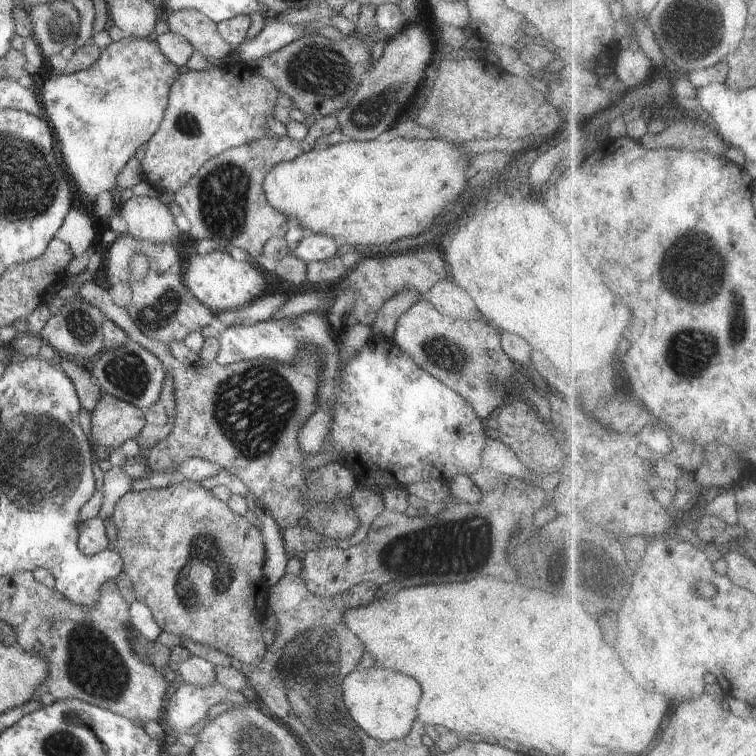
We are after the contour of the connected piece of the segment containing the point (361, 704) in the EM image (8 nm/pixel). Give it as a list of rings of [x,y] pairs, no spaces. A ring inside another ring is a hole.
[[[372,666],[365,670],[349,672],[342,684],[344,704],[352,720],[368,735],[376,740],[386,742],[404,738],[417,720],[417,706],[422,698],[420,684],[414,678]]]

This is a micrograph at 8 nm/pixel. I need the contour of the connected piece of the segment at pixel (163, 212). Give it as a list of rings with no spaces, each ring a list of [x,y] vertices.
[[[136,196],[122,201],[120,216],[128,231],[125,236],[154,242],[154,244],[175,243],[180,229],[174,222],[174,215],[160,199]]]

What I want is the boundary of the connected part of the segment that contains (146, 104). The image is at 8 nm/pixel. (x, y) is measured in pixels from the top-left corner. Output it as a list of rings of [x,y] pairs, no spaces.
[[[123,36],[120,40],[112,41],[106,48],[101,51],[100,58],[96,60],[90,68],[78,71],[72,74],[53,74],[42,86],[42,106],[46,112],[46,118],[50,122],[50,127],[55,136],[56,149],[60,155],[63,167],[69,175],[72,185],[78,189],[82,201],[87,204],[95,204],[98,195],[104,191],[115,193],[118,182],[116,176],[124,170],[124,166],[128,160],[134,157],[138,152],[138,148],[146,145],[148,140],[154,136],[164,118],[164,112],[169,104],[169,90],[172,84],[176,82],[176,78],[180,75],[179,66],[172,64],[165,56],[164,53],[158,48],[156,41],[144,40],[144,38],[134,38]]]

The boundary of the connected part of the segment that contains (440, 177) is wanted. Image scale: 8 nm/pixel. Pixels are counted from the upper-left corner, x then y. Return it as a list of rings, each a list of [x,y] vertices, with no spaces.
[[[395,137],[389,142],[378,141],[377,139],[371,141],[349,141],[336,143],[329,147],[317,147],[302,156],[298,156],[296,160],[290,160],[290,162],[282,162],[272,168],[266,178],[264,178],[263,189],[266,195],[268,204],[272,205],[274,210],[282,212],[289,216],[291,221],[300,225],[303,229],[315,233],[322,233],[326,236],[335,238],[339,243],[349,244],[352,248],[356,244],[360,246],[370,245],[379,246],[380,244],[390,244],[395,240],[401,238],[408,238],[408,236],[418,236],[421,232],[429,232],[430,224],[432,220],[436,218],[448,206],[450,202],[454,200],[459,204],[465,202],[468,199],[468,195],[465,194],[466,190],[466,166],[470,160],[470,155],[466,154],[460,146],[452,144],[452,142],[444,142],[444,140],[428,140],[428,139],[406,139],[402,137]]]

